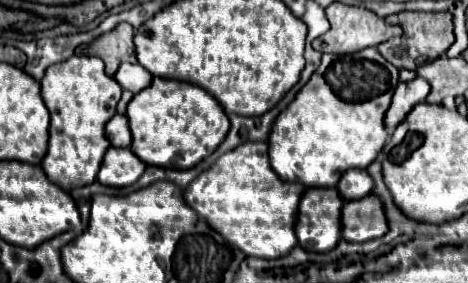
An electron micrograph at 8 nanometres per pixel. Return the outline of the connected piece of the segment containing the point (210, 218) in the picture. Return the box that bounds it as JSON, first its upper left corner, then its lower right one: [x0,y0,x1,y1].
[184,142,302,258]

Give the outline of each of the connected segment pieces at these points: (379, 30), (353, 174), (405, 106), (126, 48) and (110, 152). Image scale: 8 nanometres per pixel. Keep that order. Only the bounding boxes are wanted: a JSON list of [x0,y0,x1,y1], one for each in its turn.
[[318,2,402,54],[336,170,372,200],[384,76,430,130],[86,24,136,76],[98,146,146,186]]

